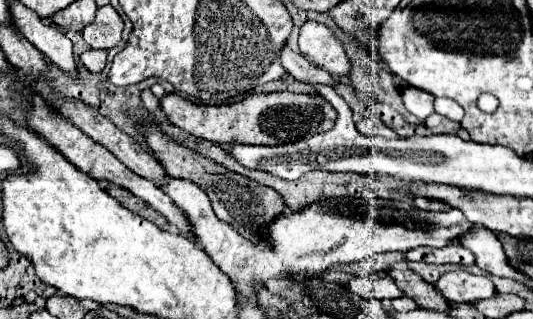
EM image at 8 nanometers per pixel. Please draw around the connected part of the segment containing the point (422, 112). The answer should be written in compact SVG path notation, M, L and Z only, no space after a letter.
M402 85L398 87L398 93L402 97L402 103L404 107L416 115L420 121L424 121L432 111L434 111L434 95L424 91L424 89L418 89L418 87L412 87L412 85Z

